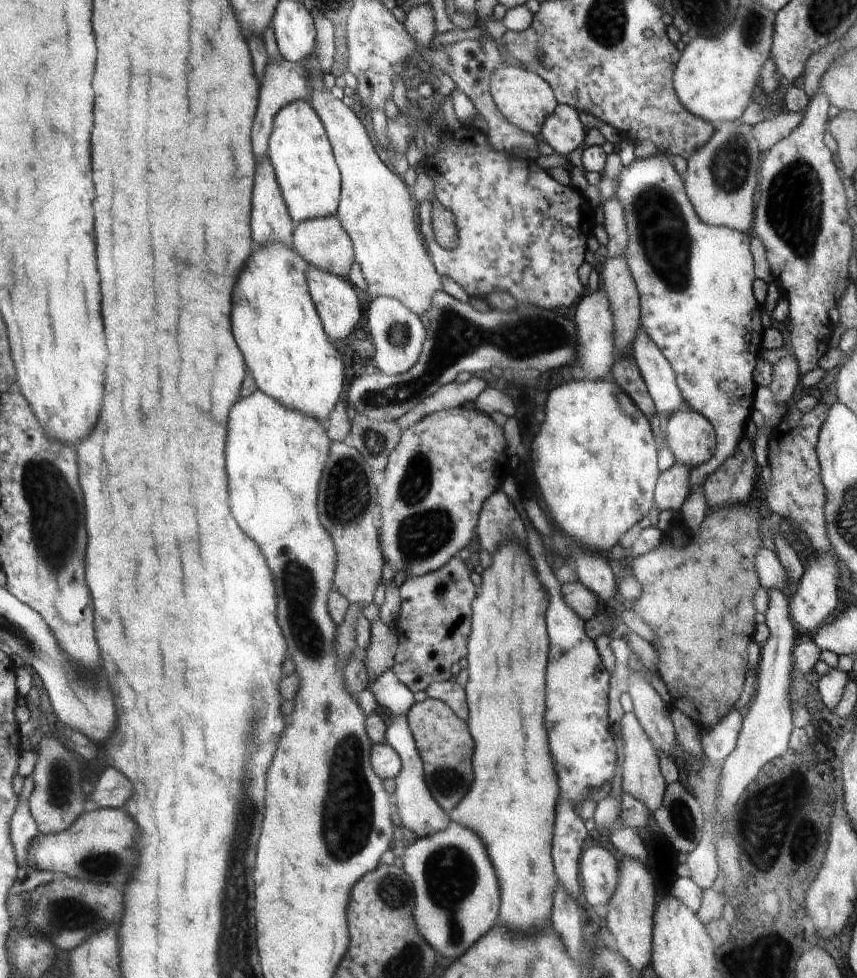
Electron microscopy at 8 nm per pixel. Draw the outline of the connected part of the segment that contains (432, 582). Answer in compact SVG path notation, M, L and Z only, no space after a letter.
M458 557L445 567L420 577L408 577L399 587L400 616L396 626L398 647L393 672L402 684L414 694L426 691L430 684L448 681L450 666L466 656L466 638L470 636L470 604L473 604L474 586L470 572Z

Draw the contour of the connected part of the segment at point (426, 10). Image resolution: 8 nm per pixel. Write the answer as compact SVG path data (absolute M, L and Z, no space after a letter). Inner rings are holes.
M428 2L412 7L401 21L406 32L421 48L429 46L436 27L433 10Z

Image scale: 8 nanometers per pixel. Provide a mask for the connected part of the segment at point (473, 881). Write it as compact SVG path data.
M450 822L449 826L441 832L416 838L411 844L406 844L406 852L403 856L405 872L414 882L417 894L417 906L413 911L416 917L418 932L432 945L442 952L444 958L454 958L466 952L480 936L484 936L498 920L498 908L500 908L500 886L496 872L492 870L492 862L488 858L486 846L482 844L480 836L470 828L456 822Z

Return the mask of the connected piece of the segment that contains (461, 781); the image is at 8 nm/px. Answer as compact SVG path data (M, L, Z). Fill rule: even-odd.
M431 697L426 698L424 702L415 702L407 713L407 720L417 744L418 753L424 762L425 781L428 782L428 788L441 808L445 812L452 812L456 808L456 804L464 799L466 792L473 784L473 755L476 751L476 742L470 733L468 722L462 721L444 701Z

